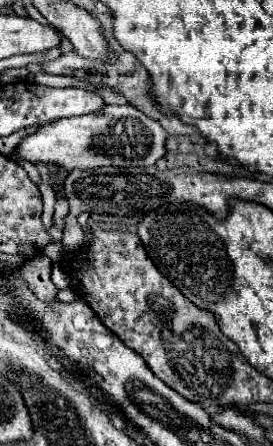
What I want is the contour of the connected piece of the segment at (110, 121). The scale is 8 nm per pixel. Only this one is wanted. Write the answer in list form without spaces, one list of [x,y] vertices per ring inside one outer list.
[[[106,105],[92,115],[80,115],[70,119],[58,119],[42,125],[34,135],[22,139],[16,149],[26,161],[32,163],[54,163],[72,169],[94,169],[94,167],[152,167],[166,155],[166,131],[158,121],[150,119],[132,105]]]

